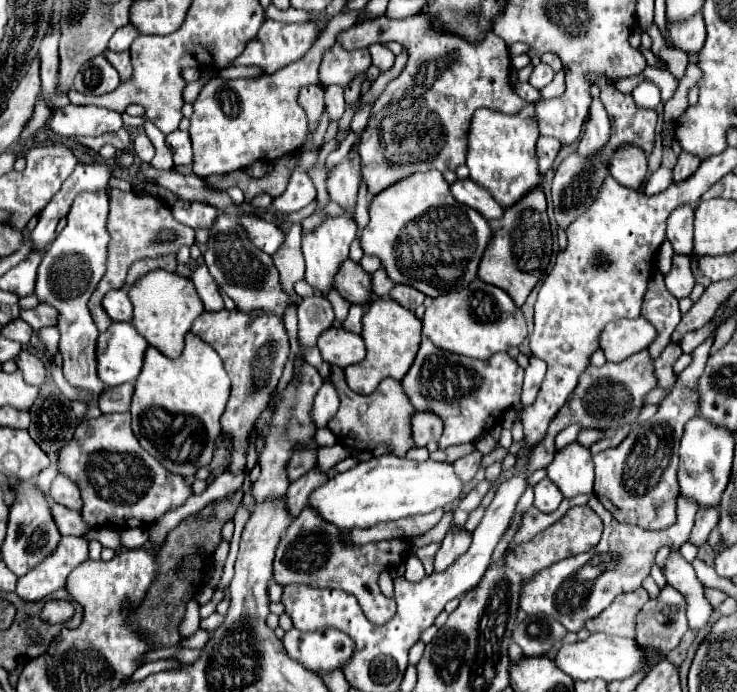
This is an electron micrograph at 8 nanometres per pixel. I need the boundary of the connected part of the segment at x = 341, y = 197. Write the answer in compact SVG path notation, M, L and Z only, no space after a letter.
M350 153L330 175L328 175L328 195L346 213L354 215L356 193L360 183L360 159L358 153Z

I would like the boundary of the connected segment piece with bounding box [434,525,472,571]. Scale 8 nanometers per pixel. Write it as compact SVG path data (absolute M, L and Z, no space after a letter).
M450 525L450 529L448 529L448 533L444 535L444 539L442 539L442 543L440 543L440 549L438 549L438 553L436 553L434 571L444 571L444 569L448 569L462 553L468 551L470 541L472 541L472 533L470 533L470 531L466 531L464 527Z

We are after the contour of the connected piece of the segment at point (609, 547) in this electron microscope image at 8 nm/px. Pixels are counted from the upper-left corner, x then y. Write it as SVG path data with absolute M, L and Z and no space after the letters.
M578 495L574 499L564 499L554 513L542 513L536 507L530 507L524 513L522 527L514 535L510 545L526 543L546 525L552 525L554 521L558 521L558 517L562 517L574 505L588 505L596 513L600 513L600 519L604 521L604 537L594 549L582 555L574 555L564 561L558 561L550 569L544 569L534 579L530 579L522 589L520 609L524 609L528 615L532 613L550 615L556 621L560 621L568 631L578 633L586 625L586 621L602 613L614 601L616 595L626 593L626 591L636 591L642 585L642 581L650 575L652 561L662 545L668 545L670 549L678 549L682 543L688 541L698 505L694 505L694 501L690 501L688 497L678 497L676 525L670 529L662 529L662 531L646 531L646 529L638 529L636 525L626 525L626 523L616 521L612 513L606 511L604 505L594 495Z

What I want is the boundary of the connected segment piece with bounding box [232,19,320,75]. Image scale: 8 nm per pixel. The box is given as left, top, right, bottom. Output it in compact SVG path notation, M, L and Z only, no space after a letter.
M266 19L264 25L260 27L260 33L254 41L250 41L244 49L244 53L232 61L232 65L256 65L260 67L266 75L276 73L284 65L290 65L306 55L306 51L314 45L314 41L320 35L320 25L318 23L280 23L280 21L270 21Z

